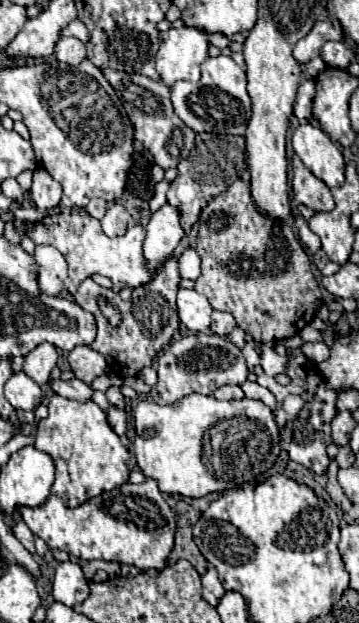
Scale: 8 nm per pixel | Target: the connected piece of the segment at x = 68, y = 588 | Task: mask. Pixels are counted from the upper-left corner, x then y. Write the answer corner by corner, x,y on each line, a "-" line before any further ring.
74,560
60,562
56,566
56,574
52,582
54,600
66,606
76,606
78,602
84,602
88,594
90,594
90,586
82,572
82,566

